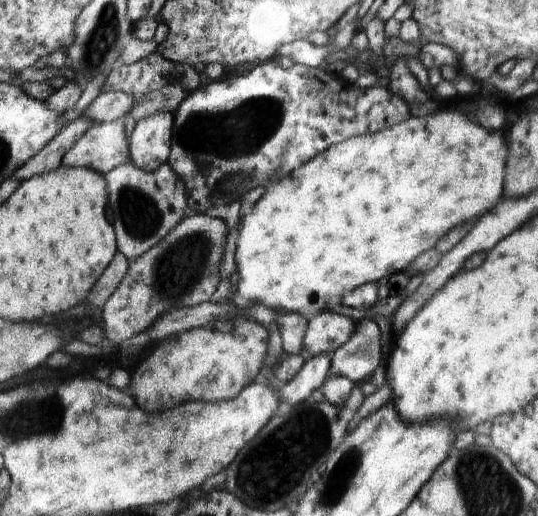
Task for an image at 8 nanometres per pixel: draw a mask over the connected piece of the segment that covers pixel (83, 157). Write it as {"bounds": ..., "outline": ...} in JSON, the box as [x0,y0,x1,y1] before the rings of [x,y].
{"bounds":[62,120,132,174],"outline":[[[123,120],[108,121],[99,123],[87,130],[65,154],[62,166],[82,167],[96,171],[98,174],[105,174],[114,168],[122,165],[132,164],[131,152],[129,152],[129,143],[125,136]]]}

